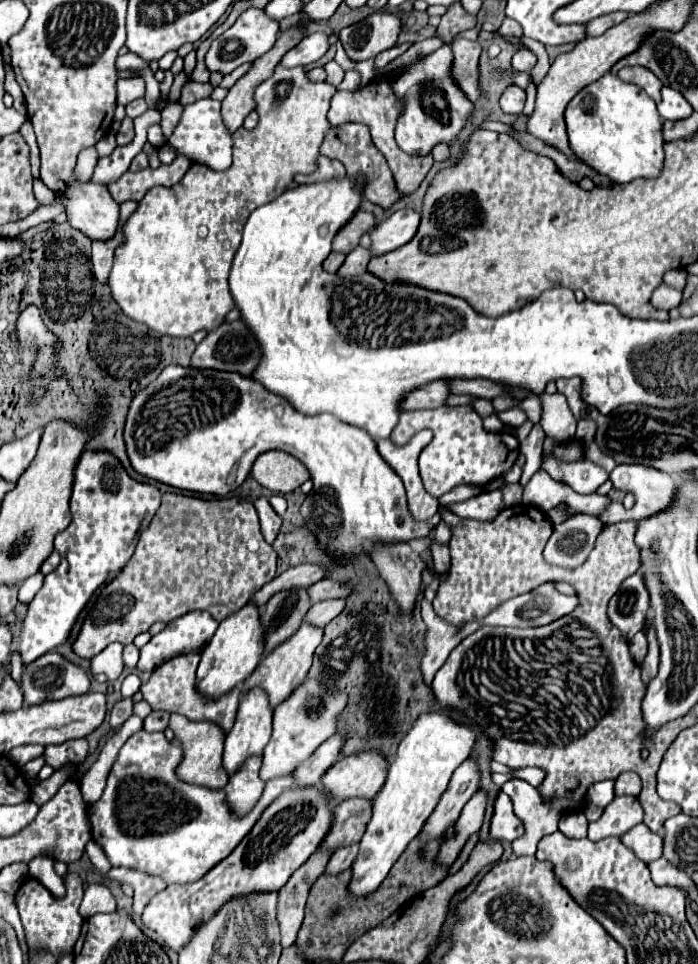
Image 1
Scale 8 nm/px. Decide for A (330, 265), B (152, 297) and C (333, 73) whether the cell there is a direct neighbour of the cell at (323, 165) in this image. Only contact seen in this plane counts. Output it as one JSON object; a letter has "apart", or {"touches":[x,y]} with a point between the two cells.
{"A":"apart","B":{"touches":[307,172]},"C":"apart"}

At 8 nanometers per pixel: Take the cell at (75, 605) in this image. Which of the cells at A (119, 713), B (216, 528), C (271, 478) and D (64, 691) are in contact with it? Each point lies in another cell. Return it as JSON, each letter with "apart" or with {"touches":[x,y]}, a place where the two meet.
{"A":"apart","B":{"touches":[140,535]},"C":"apart","D":{"touches":[37,658]}}

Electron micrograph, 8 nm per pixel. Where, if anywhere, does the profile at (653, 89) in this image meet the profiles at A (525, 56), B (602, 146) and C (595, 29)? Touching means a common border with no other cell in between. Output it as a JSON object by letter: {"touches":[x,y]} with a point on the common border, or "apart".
{"A":"apart","B":{"touches":[638,86]},"C":"apart"}

